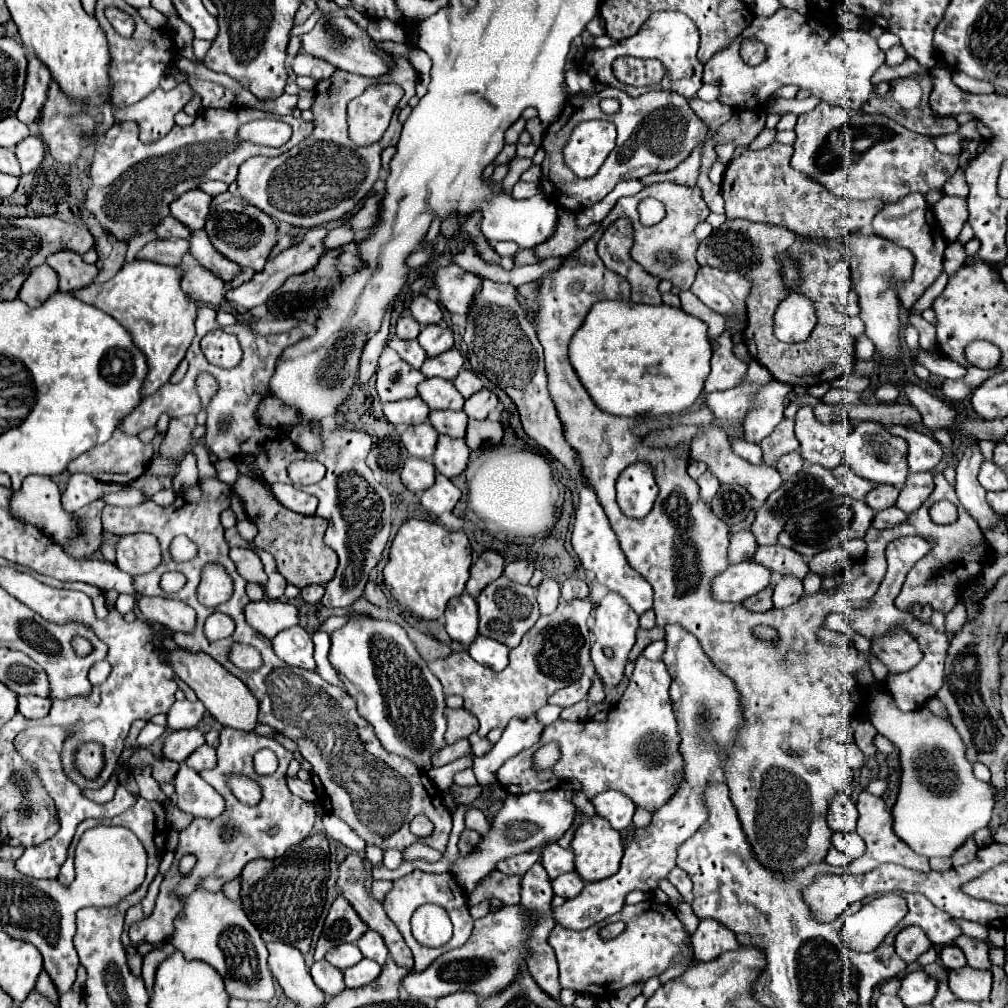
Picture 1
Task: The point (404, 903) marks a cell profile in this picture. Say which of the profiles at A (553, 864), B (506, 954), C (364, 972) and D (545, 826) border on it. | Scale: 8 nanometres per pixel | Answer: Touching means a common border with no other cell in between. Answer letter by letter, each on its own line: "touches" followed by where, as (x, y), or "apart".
A: apart
B: touches (447, 951)
C: apart
D: touches (457, 881)

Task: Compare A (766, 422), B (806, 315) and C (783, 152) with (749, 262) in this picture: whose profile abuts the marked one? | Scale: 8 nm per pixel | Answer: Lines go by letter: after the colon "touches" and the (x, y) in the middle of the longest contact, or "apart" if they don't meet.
A: touches (783, 382)
B: touches (814, 326)
C: touches (770, 224)

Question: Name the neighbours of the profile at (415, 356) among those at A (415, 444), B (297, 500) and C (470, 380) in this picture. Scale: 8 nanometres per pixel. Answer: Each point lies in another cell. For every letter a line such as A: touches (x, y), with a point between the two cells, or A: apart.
A: apart
B: apart
C: apart

